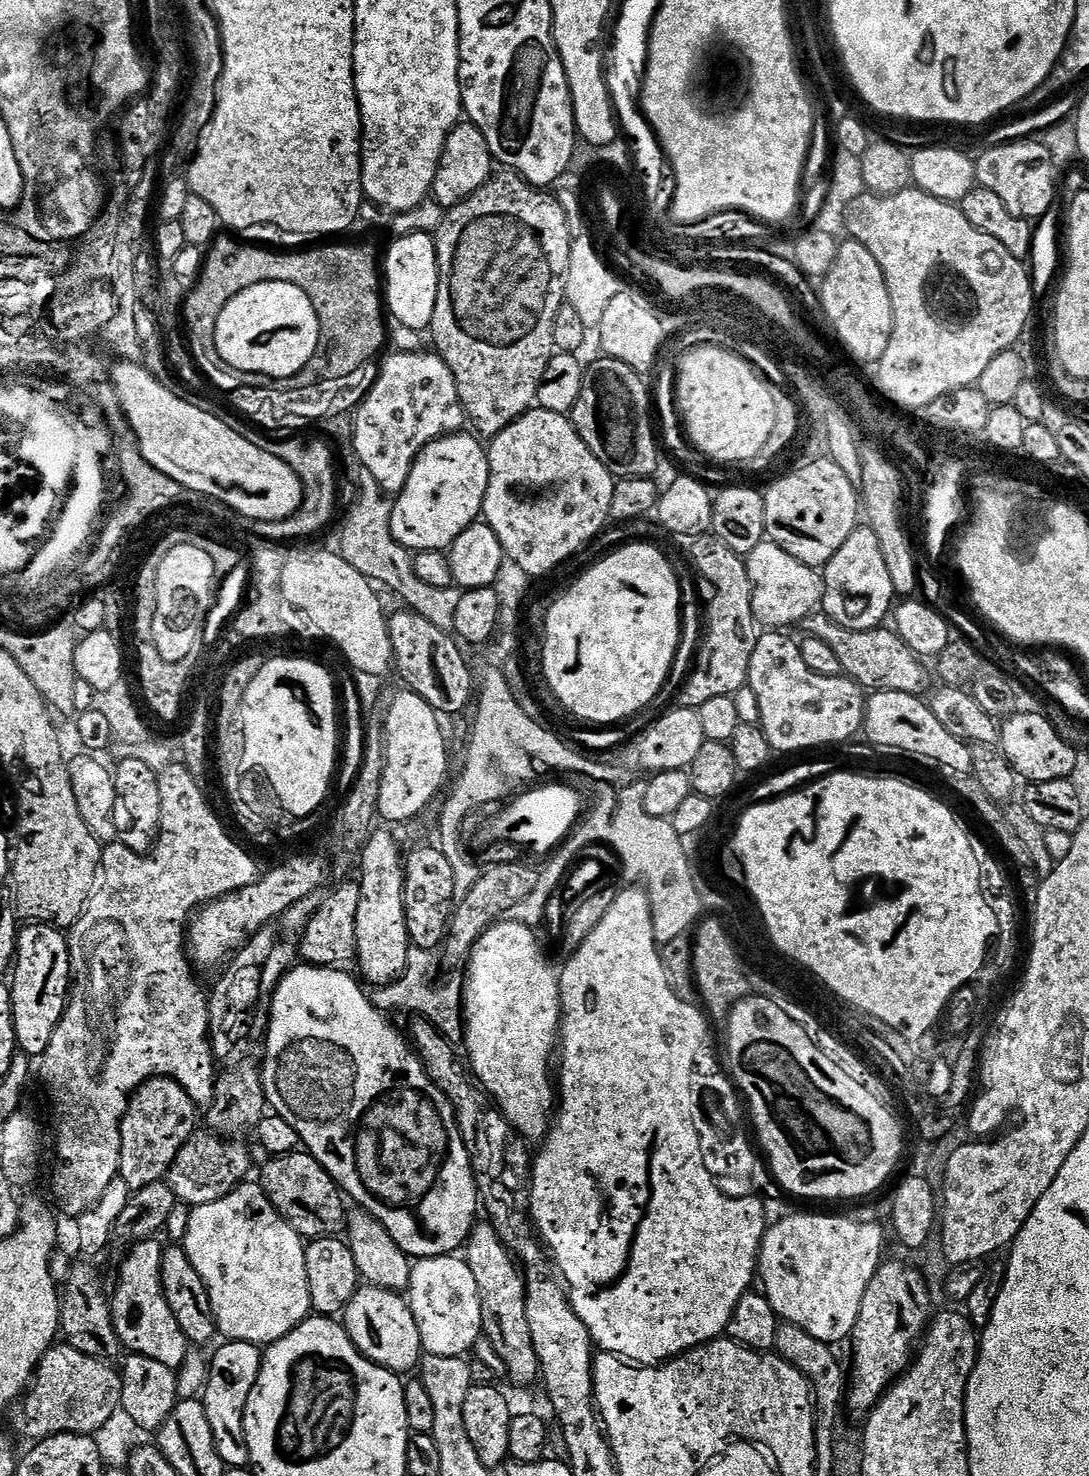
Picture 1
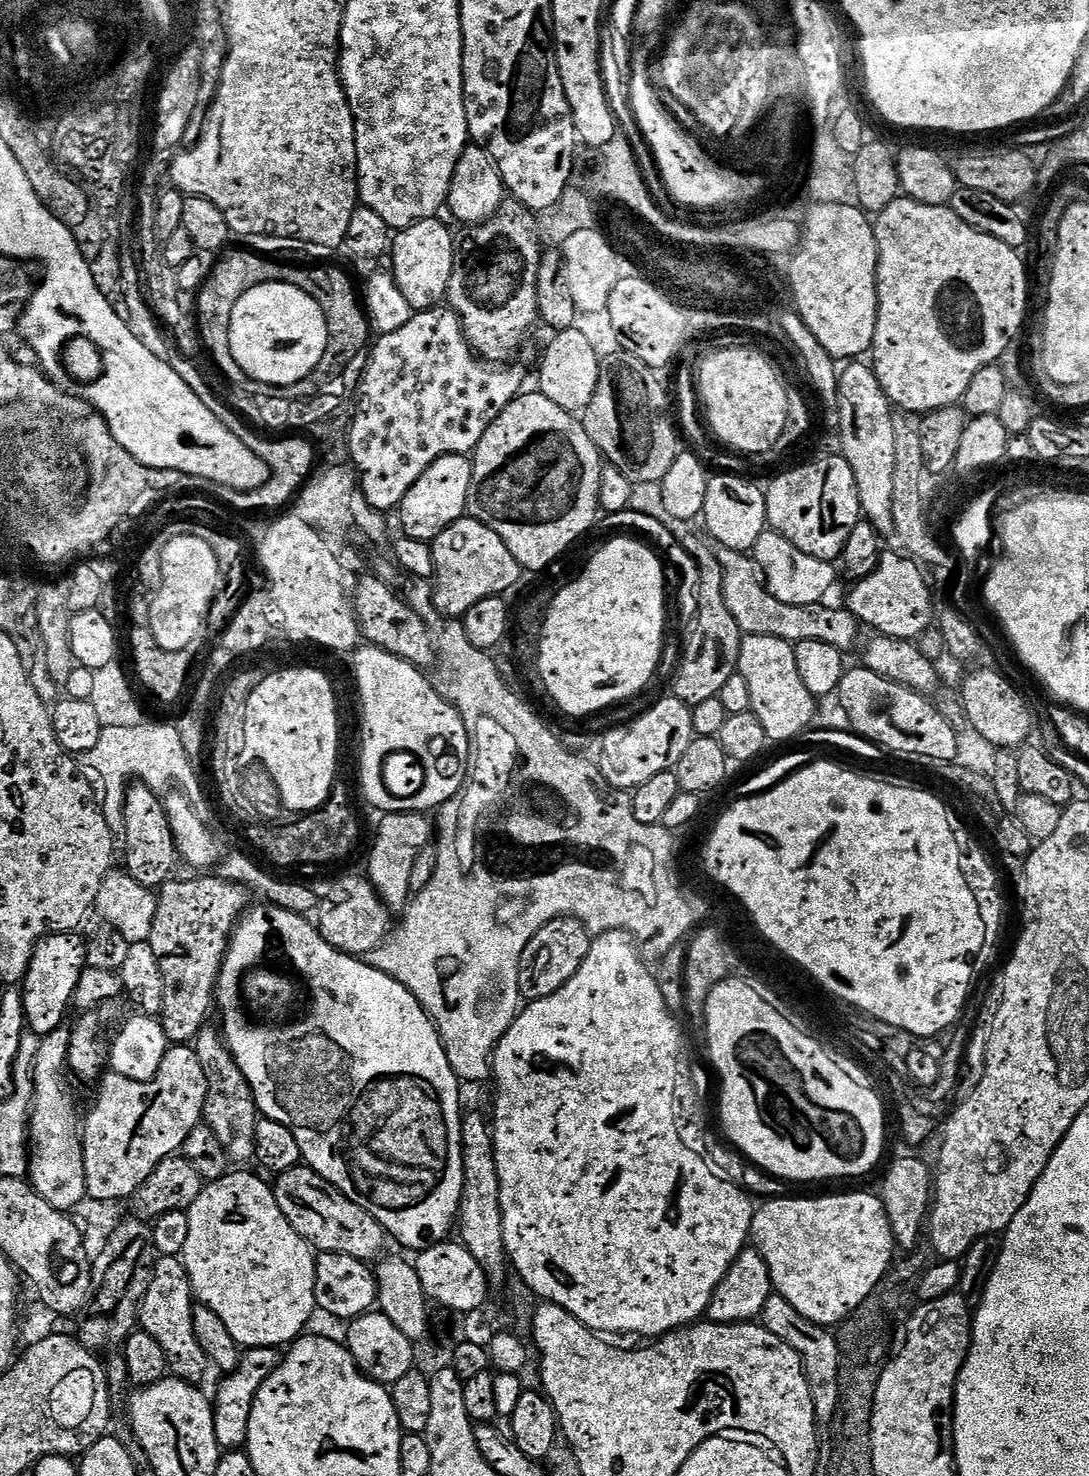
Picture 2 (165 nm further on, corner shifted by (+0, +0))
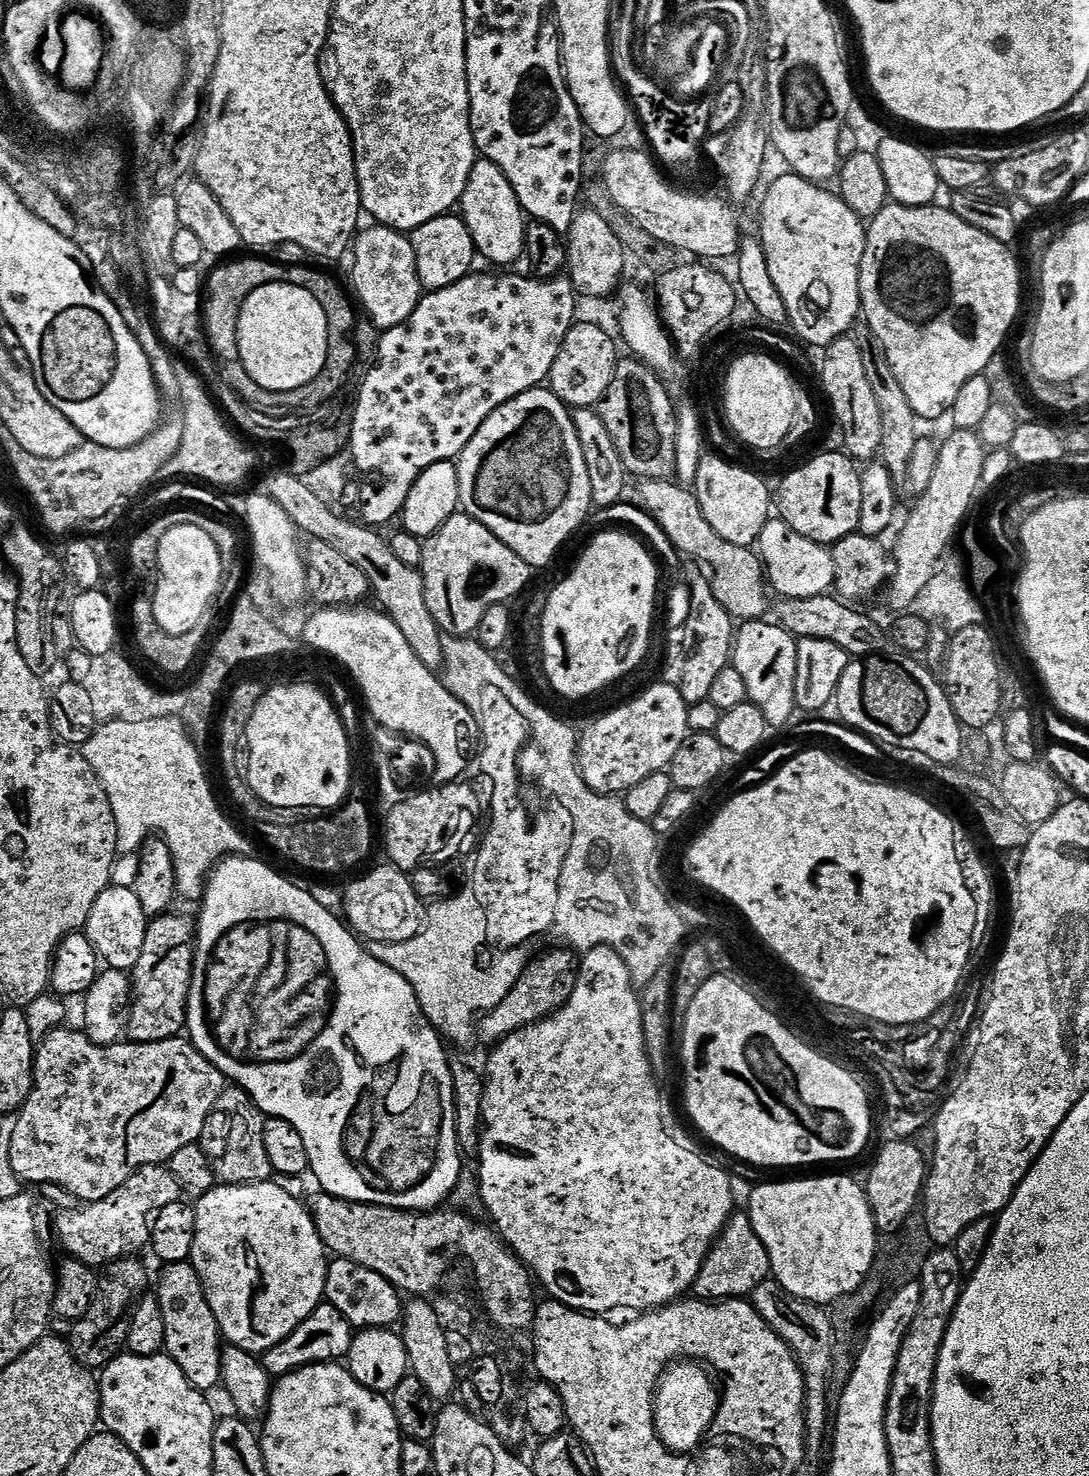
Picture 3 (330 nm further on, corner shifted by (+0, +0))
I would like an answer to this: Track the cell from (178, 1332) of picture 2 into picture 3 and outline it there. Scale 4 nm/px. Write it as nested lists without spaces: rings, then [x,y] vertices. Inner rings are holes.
[[[188,1260],[176,1264],[163,1265],[164,1273],[160,1276],[160,1289],[154,1292],[162,1306],[162,1318],[166,1322],[164,1352],[186,1374],[186,1378],[198,1391],[211,1393],[211,1388],[219,1389],[220,1350],[222,1337],[220,1327],[210,1310],[210,1302],[204,1293],[196,1267]]]

